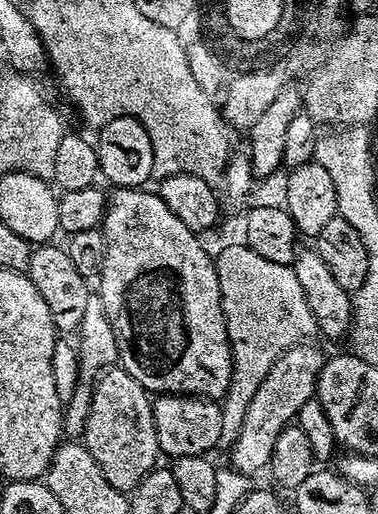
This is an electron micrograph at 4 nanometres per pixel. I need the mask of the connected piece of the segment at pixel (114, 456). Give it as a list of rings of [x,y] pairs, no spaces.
[[[125,367],[110,368],[103,374],[102,381],[97,381],[84,443],[92,458],[96,458],[104,478],[123,494],[133,492],[150,472],[159,467],[160,449],[151,393],[132,378]]]

